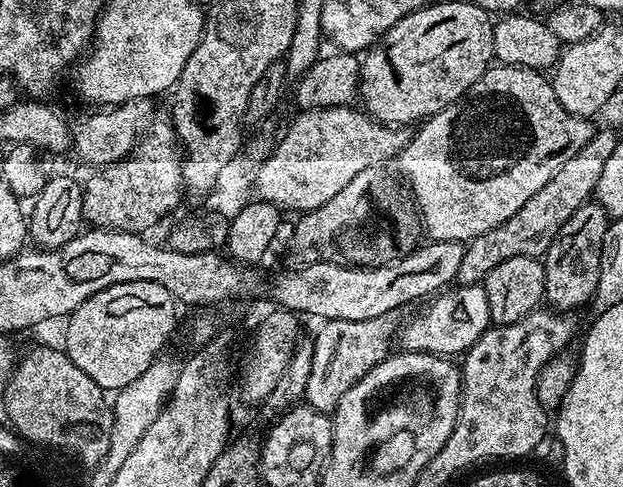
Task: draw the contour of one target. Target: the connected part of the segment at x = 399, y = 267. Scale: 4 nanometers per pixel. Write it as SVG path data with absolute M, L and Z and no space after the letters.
M429 241L418 244L417 248L386 265L360 268L355 265L336 265L335 263L311 263L300 267L285 267L282 273L273 277L273 297L282 310L292 310L297 315L310 313L325 321L339 319L375 319L384 313L397 313L400 305L409 305L412 301L424 302L442 292L457 281L459 263L463 263L465 245L460 241Z

